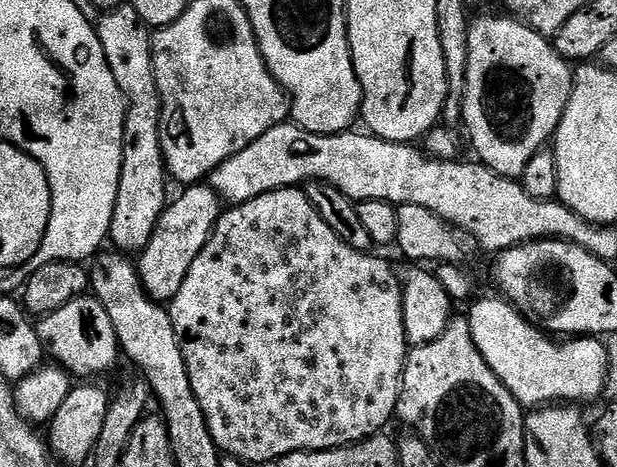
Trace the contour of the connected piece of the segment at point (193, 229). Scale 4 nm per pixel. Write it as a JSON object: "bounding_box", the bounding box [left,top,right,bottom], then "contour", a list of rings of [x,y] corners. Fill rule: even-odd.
{"bounding_box":[136,186,223,302],"contour":[[[209,186],[187,187],[182,190],[182,193],[175,200],[173,197],[167,203],[166,209],[162,212],[160,222],[148,242],[148,246],[142,249],[136,260],[140,282],[152,299],[159,302],[169,302],[173,300],[176,294],[180,294],[180,286],[184,286],[184,278],[188,278],[188,270],[192,266],[192,262],[196,262],[196,254],[200,254],[200,250],[204,250],[204,246],[208,242],[208,238],[223,211],[223,201],[219,199],[215,190]]]}

